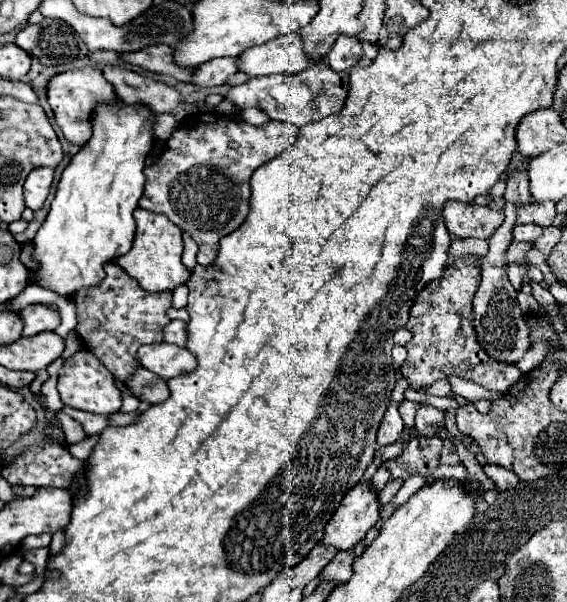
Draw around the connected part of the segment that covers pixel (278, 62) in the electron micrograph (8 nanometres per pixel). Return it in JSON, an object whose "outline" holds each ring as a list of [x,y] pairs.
{"outline":[[[298,33],[276,37],[266,45],[256,45],[240,55],[240,71],[250,77],[272,75],[272,73],[300,73],[314,61],[306,57],[302,49],[302,37]]]}

